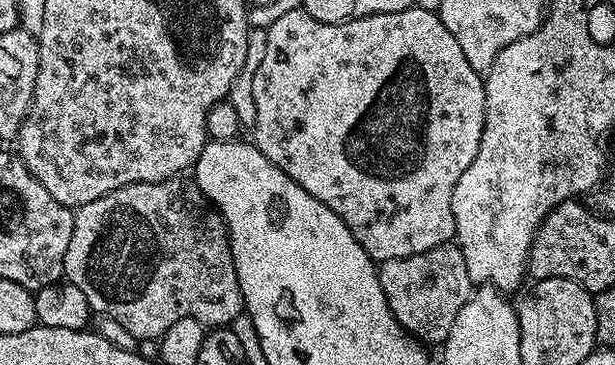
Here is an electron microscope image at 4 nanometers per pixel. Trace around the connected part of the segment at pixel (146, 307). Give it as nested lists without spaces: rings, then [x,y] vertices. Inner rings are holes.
[[[172,179],[169,181],[154,181],[153,183],[133,183],[121,187],[117,191],[109,191],[101,195],[101,199],[93,199],[93,203],[85,203],[74,210],[75,222],[73,223],[73,235],[69,239],[69,251],[65,251],[63,260],[63,277],[72,285],[81,290],[85,299],[89,299],[89,307],[92,314],[117,319],[121,327],[129,335],[135,337],[136,342],[154,342],[162,337],[177,319],[197,319],[204,327],[227,327],[236,316],[244,312],[243,296],[237,279],[235,264],[231,258],[231,247],[227,244],[227,230],[223,218],[209,204],[199,186],[187,179]]]

